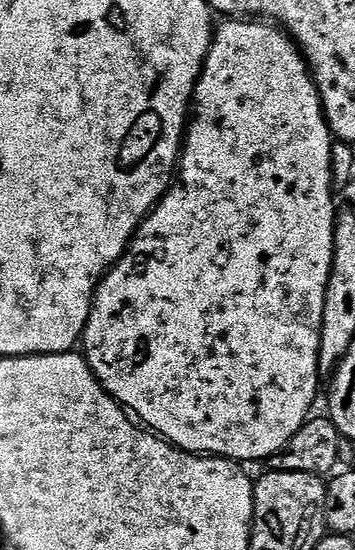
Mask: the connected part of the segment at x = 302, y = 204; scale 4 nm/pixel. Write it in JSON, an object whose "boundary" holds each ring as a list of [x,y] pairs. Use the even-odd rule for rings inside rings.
{"boundary":[[[230,18],[225,22],[227,24],[217,25],[198,84],[194,87],[192,115],[184,133],[176,175],[157,206],[146,215],[134,233],[126,253],[98,283],[80,348],[102,389],[113,396],[127,413],[137,417],[149,431],[170,441],[175,448],[183,452],[221,456],[224,460],[235,462],[266,462],[285,447],[311,418],[310,407],[318,396],[320,326],[324,318],[324,294],[332,270],[336,223],[336,187],[332,170],[335,139],[330,134],[310,67],[293,39],[277,23],[262,18]]]}

